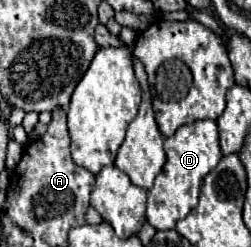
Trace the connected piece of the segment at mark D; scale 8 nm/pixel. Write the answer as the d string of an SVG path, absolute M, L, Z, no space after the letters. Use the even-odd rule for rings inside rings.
M204 119L192 125L182 125L172 137L164 141L164 151L166 151L166 163L162 171L156 175L154 187L148 191L148 209L146 209L148 223L158 231L174 229L174 225L198 205L198 195L204 177L222 159L216 121Z

